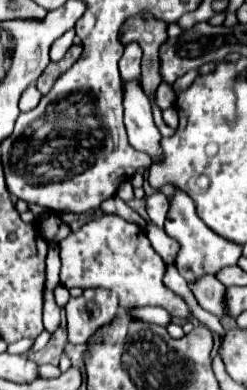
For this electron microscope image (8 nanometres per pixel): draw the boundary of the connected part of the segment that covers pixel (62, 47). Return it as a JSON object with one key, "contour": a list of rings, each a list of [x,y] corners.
{"contour":[[[67,31],[63,37],[59,37],[55,41],[55,45],[51,47],[51,61],[58,62],[63,59],[63,55],[67,53],[67,49],[73,45],[73,37],[75,37],[75,33],[73,31]]]}

